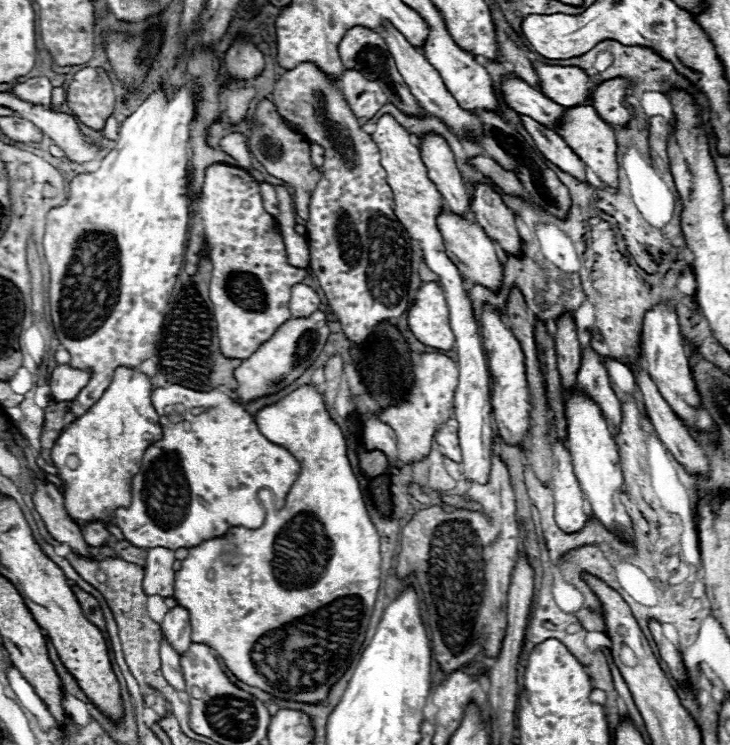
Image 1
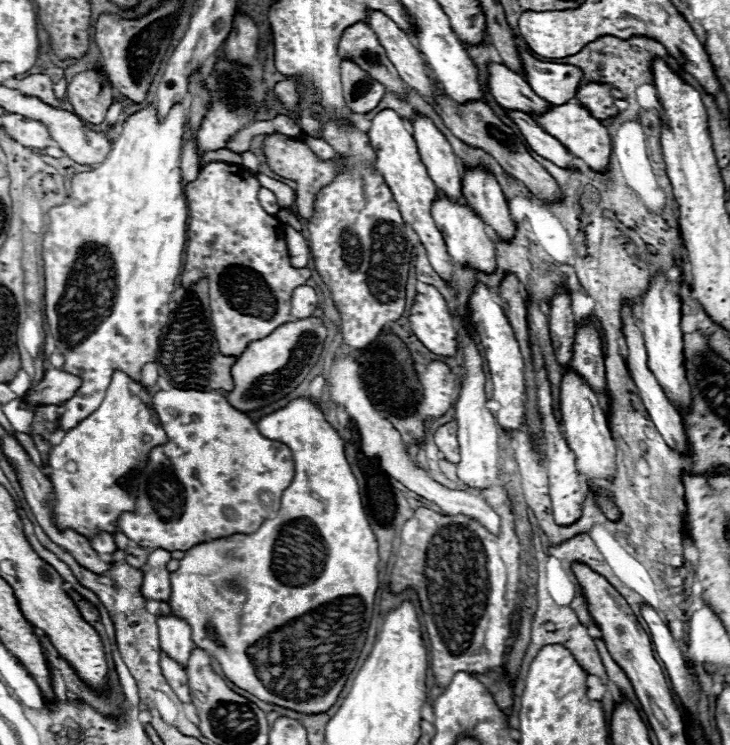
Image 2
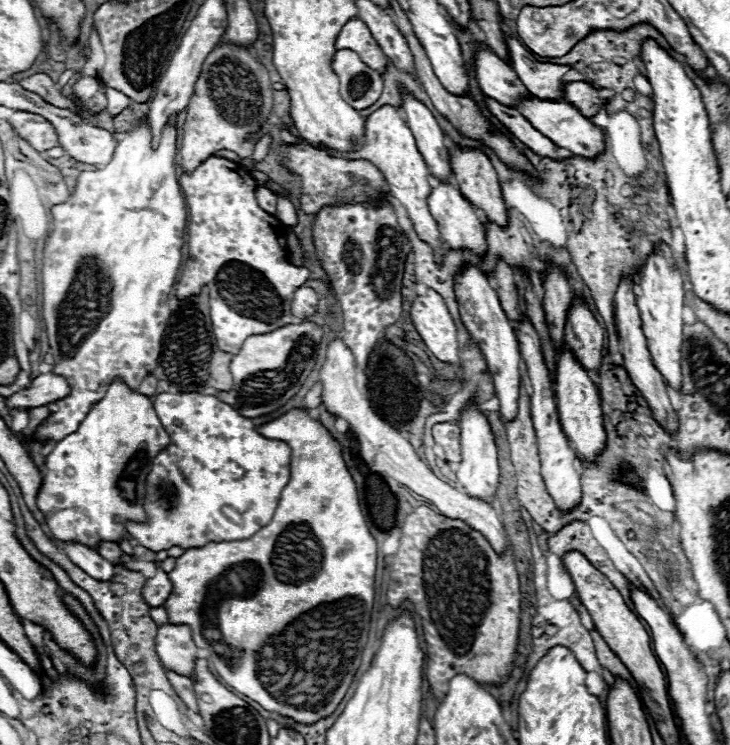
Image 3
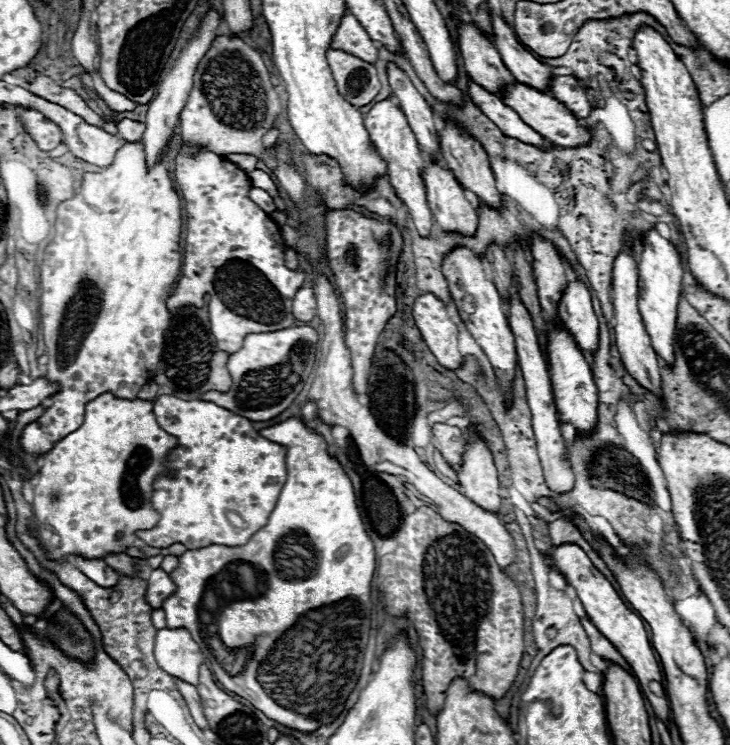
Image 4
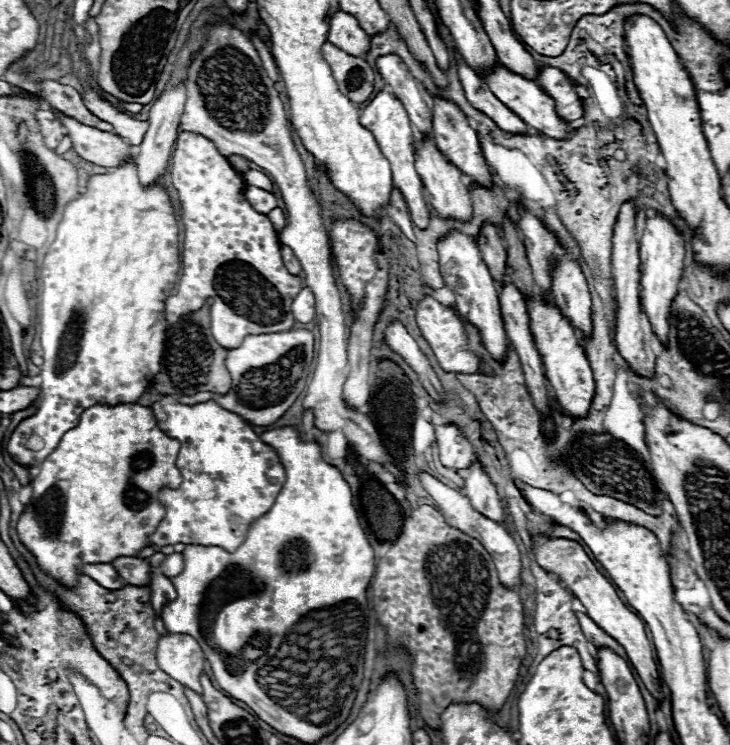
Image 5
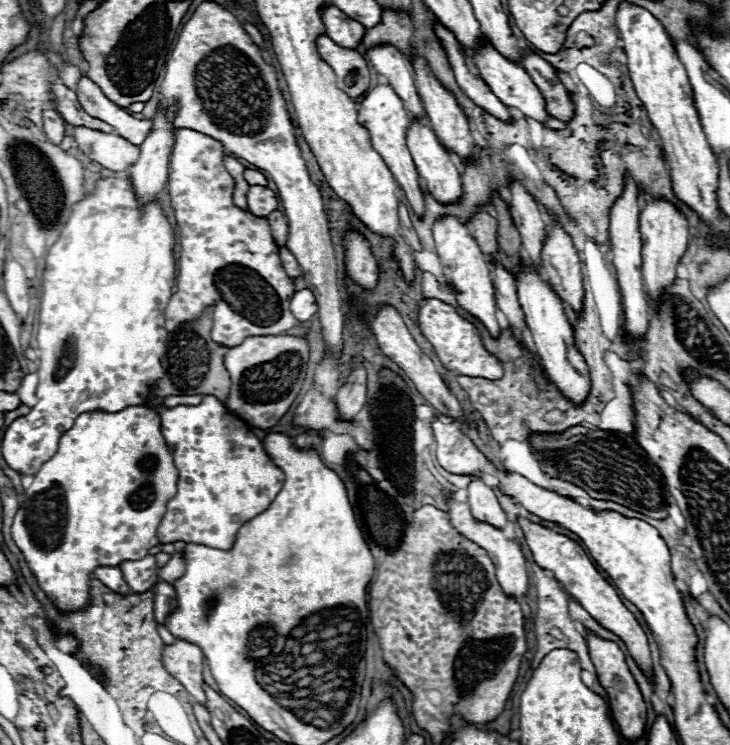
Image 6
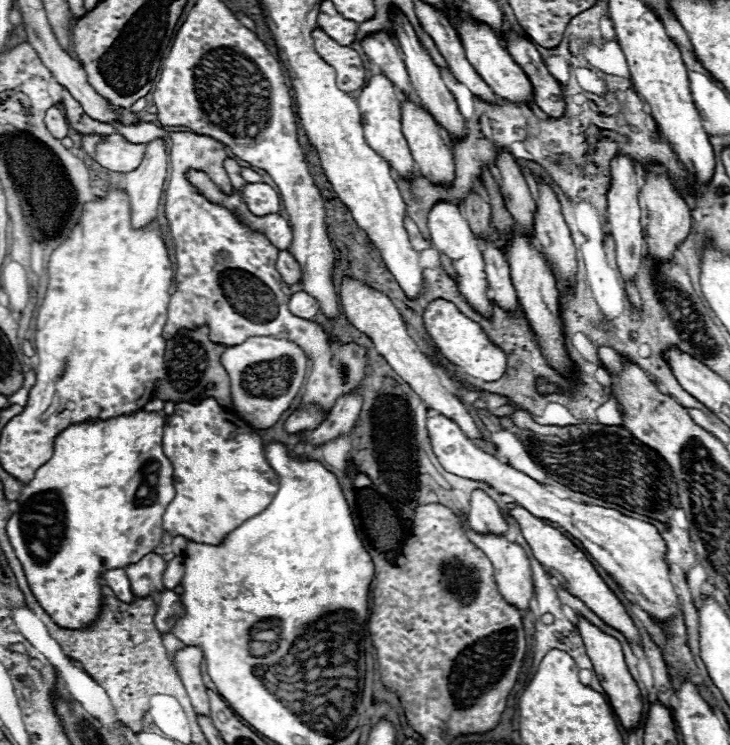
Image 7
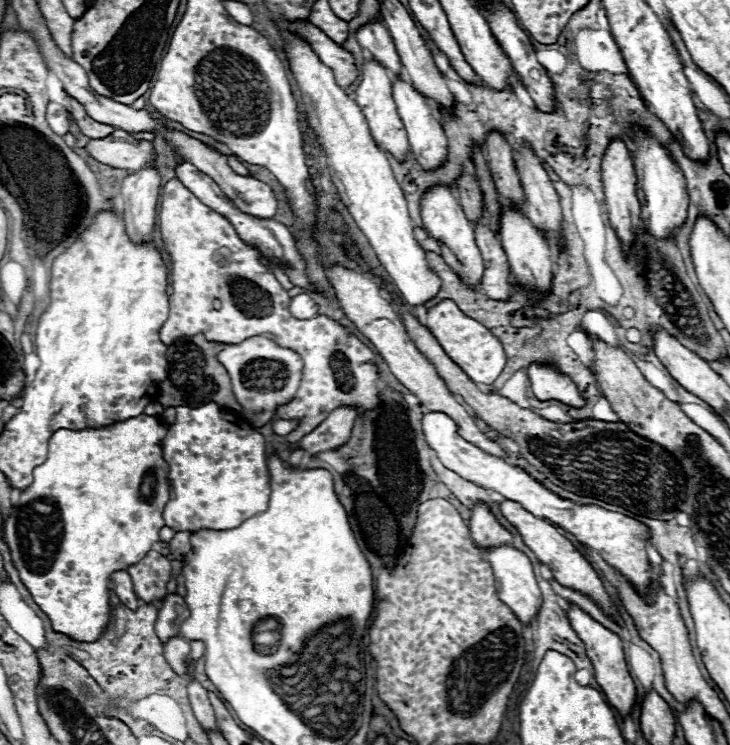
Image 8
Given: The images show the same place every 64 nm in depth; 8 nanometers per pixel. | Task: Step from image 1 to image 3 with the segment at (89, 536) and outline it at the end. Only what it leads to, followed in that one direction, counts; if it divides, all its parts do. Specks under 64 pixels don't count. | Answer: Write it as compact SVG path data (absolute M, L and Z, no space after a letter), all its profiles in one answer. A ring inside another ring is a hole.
M106 542L102 548L100 548L100 554L102 558L106 558L108 562L112 562L114 566L120 566L120 558L122 558L122 550L118 548L118 544L112 544L112 542Z

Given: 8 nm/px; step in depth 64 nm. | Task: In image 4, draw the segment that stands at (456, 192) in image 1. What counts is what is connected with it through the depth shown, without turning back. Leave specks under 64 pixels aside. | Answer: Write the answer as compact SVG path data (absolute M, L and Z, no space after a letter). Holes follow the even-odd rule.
M388 62L386 74L388 74L388 84L390 84L402 112L406 114L410 128L414 130L414 136L418 138L420 148L428 156L438 156L440 154L438 132L436 132L434 114L432 114L428 102L418 94L418 90L410 82L408 74L404 70L400 70L394 62Z

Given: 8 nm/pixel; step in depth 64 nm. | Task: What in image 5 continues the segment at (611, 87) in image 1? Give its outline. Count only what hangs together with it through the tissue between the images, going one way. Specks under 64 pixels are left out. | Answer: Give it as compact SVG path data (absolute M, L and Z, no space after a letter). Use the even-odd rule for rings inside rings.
M540 66L536 84L554 98L554 110L558 110L560 118L566 118L566 122L574 122L582 118L582 100L578 98L570 78L552 66Z

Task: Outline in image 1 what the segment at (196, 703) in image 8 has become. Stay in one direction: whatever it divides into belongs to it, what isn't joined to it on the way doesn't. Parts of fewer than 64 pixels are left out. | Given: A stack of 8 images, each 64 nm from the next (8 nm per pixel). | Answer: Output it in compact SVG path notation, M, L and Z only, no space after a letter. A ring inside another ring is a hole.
M180 606L168 610L168 614L164 616L164 620L160 622L160 630L164 634L164 640L182 656L186 654L186 650L190 648L192 640L190 640L190 618L188 612Z

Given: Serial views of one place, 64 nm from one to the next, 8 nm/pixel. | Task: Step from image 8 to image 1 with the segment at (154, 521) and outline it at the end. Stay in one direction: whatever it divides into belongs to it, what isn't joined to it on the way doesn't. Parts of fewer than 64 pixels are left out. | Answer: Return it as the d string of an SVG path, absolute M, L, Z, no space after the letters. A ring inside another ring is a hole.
M124 366L116 368L102 398L84 416L74 420L56 440L52 448L52 462L58 468L58 478L64 482L62 496L66 512L76 526L86 528L94 520L102 524L116 524L114 510L130 506L130 482L140 470L142 454L150 442L158 442L158 438L162 438L158 414L150 402L150 388L152 384L142 372ZM70 454L80 460L76 470L66 466L66 458Z

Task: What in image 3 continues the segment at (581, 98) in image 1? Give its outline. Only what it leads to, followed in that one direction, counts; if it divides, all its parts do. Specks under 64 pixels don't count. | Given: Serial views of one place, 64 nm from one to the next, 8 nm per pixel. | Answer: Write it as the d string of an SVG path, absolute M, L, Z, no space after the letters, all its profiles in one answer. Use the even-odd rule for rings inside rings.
M504 32L510 66L522 78L522 84L538 98L544 100L562 100L562 84L564 84L564 72L568 66L538 62L534 54L510 34Z

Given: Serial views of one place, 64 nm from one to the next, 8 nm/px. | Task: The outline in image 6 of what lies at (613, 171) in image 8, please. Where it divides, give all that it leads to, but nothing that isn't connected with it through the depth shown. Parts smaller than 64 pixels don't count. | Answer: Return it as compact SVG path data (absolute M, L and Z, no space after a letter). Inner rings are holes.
M626 174L626 190L622 190L622 196L614 200L614 206L610 208L610 244L612 244L612 264L616 268L618 276L618 286L622 294L622 306L624 306L624 316L626 316L626 328L634 336L642 336L648 328L648 304L646 304L646 294L642 286L642 276L640 276L640 266L642 266L642 238L640 238L640 228L638 228L638 190L636 182L630 174Z

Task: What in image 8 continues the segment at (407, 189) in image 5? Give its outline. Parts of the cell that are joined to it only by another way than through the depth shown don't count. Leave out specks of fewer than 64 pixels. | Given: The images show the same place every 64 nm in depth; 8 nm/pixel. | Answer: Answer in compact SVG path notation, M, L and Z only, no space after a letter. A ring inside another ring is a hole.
M368 58L362 62L360 66L360 84L358 88L354 90L356 94L356 102L368 122L368 128L370 128L370 134L372 138L376 140L376 144L384 150L384 152L390 152L394 154L398 160L406 158L406 152L410 150L408 146L408 138L406 138L406 130L404 130L404 124L398 116L398 110L396 110L396 104L392 100L392 78L388 76L388 70L386 66L382 66L380 62Z

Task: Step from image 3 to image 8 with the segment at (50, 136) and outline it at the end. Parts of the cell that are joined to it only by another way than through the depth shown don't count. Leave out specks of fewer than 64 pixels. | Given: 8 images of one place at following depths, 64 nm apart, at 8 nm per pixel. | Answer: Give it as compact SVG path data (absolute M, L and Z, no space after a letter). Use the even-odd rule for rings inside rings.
M48 102L48 108L46 108L46 120L50 124L50 128L58 134L58 136L64 136L68 130L70 130L70 116L66 112L66 108L58 102Z

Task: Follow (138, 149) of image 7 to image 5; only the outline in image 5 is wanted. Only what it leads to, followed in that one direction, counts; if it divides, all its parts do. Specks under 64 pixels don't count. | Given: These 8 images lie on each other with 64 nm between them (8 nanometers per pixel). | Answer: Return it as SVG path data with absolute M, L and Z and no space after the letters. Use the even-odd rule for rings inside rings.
M54 110L54 114L60 118L60 122L66 126L68 136L72 140L72 148L82 156L84 160L104 166L104 168L114 168L122 166L126 158L136 156L136 148L130 146L126 140L122 140L116 134L102 132L92 126L84 126L74 118L68 118Z

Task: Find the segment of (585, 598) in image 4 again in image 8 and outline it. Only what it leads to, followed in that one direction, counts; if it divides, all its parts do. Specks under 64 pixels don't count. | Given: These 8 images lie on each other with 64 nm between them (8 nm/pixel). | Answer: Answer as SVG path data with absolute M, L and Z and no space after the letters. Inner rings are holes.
M502 500L502 502L500 502L500 512L502 512L502 516L518 530L518 534L520 534L522 540L524 540L524 544L536 554L536 558L538 558L540 562L544 562L544 564L552 570L554 578L556 578L560 584L584 592L586 596L590 596L590 598L610 616L610 608L614 608L614 604L610 602L610 598L608 598L608 594L606 594L606 590L604 590L604 586L602 586L598 574L594 572L594 568L590 566L590 562L588 562L580 552L576 552L576 548L572 546L572 542L570 542L568 538L564 538L562 534L558 534L556 526L552 526L548 520L536 518L534 514L530 514L530 512L524 510L518 502L512 502L512 500Z

